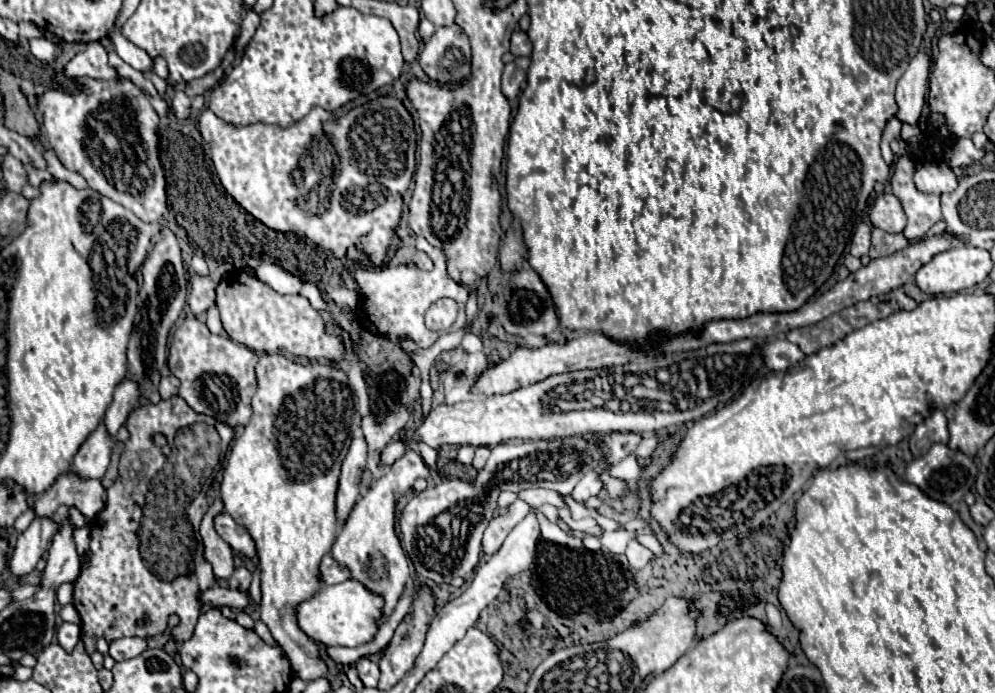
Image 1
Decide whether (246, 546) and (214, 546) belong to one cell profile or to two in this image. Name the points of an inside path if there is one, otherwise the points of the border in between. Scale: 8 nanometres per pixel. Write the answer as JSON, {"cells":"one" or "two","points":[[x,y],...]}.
{"cells":"two","points":[[224,512],[222,515],[215,517],[214,526],[217,533],[234,550]]}

